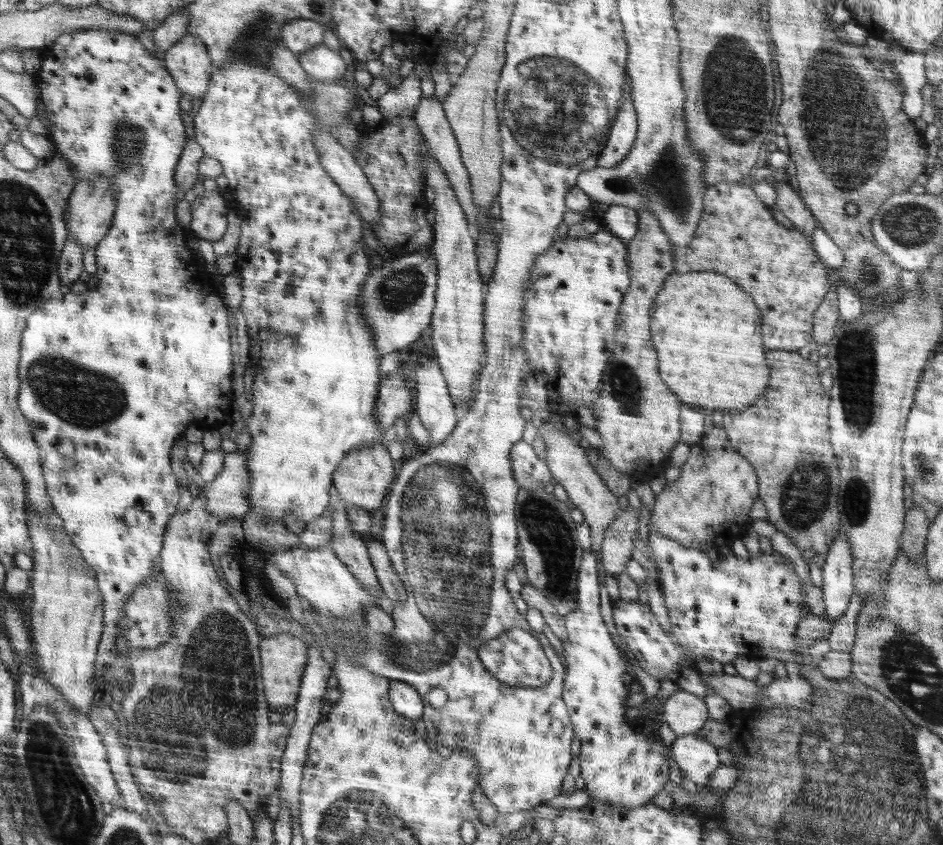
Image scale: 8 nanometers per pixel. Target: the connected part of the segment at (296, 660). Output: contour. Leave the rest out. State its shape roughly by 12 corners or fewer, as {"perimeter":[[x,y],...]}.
{"perimeter":[[302,639],[261,642],[266,700],[283,711],[297,702],[309,662]]}

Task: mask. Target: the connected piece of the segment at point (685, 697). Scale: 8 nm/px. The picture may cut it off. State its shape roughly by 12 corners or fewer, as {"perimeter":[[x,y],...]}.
{"perimeter":[[681,688],[665,699],[666,724],[678,738],[709,720],[704,699]]}

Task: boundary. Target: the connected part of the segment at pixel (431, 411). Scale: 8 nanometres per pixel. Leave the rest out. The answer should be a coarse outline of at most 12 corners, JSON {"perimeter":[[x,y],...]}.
{"perimeter":[[436,358],[411,380],[415,413],[433,446],[451,434],[456,404]]}

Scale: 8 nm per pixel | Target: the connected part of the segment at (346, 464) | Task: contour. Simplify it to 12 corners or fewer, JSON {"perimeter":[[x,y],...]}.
{"perimeter":[[382,442],[354,449],[333,474],[349,507],[373,511],[394,481]]}

